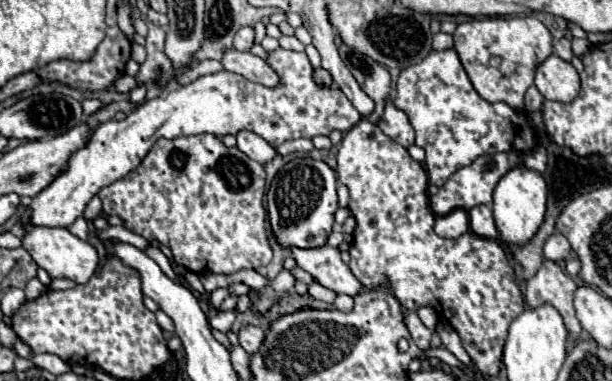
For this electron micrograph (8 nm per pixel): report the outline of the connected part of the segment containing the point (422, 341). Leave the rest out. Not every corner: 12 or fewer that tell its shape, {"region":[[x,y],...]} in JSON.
{"region":[[405,311],[405,323],[415,345],[427,351],[431,329],[427,329],[417,313]]}

